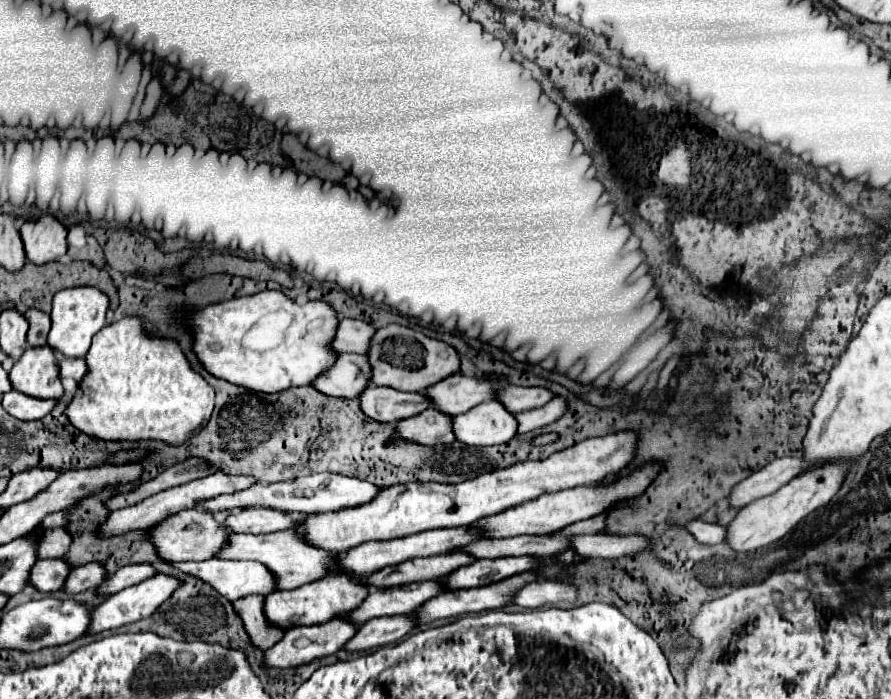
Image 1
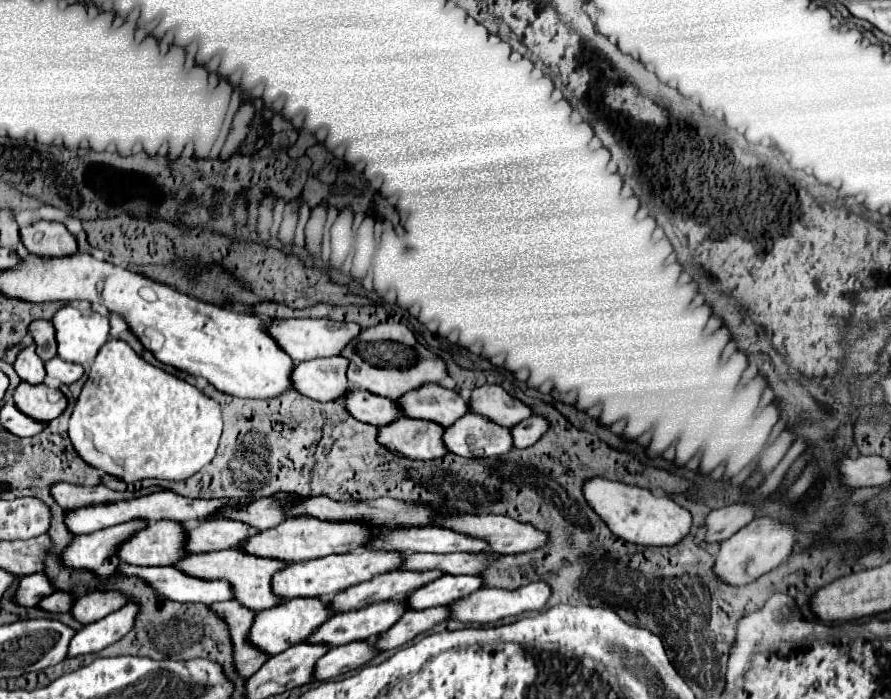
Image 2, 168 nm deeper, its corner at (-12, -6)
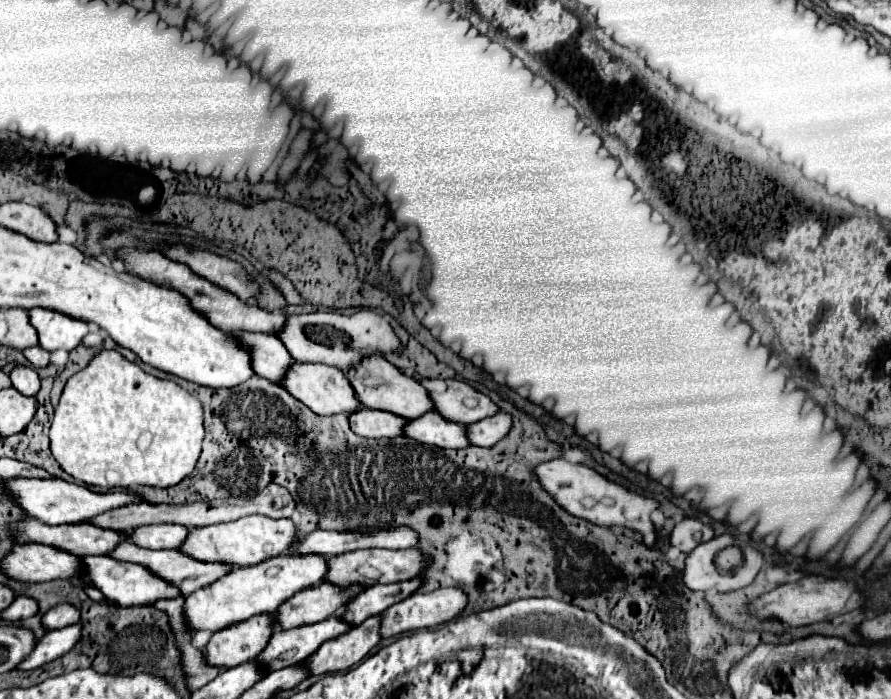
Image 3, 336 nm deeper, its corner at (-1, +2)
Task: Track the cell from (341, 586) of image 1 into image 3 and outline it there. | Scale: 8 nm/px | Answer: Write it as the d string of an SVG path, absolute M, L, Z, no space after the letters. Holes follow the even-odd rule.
M272 615L250 617L234 627L214 633L204 649L204 661L218 669L230 669L256 659L274 631Z

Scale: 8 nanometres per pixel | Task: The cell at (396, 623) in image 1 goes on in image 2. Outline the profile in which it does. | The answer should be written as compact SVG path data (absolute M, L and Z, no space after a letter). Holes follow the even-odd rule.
M353 641L349 645L331 647L329 653L315 667L317 681L335 679L349 671L355 671L361 665L367 665L369 661L373 661L379 653L381 651L377 649L375 641Z

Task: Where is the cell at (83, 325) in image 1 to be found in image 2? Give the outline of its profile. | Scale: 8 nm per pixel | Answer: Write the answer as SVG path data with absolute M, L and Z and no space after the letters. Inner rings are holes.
M65 305L55 313L53 325L55 325L55 331L57 331L59 357L65 359L65 361L71 361L71 363L89 365L95 359L97 351L109 339L109 319L105 315L95 313L95 311L79 311L77 307Z

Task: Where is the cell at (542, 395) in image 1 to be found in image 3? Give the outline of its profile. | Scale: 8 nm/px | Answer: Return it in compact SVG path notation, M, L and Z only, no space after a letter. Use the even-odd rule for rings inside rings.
M446 379L446 385L448 389L442 393L430 393L430 401L434 401L434 411L442 413L446 421L470 425L498 413L498 407L466 381Z

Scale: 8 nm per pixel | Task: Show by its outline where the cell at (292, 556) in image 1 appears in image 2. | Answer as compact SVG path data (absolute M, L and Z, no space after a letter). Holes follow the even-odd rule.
M225 549L187 555L175 567L201 579L227 579L235 587L237 601L253 611L263 611L281 603L281 599L273 593L273 573L277 573L277 569L285 569L285 565L285 561L273 561L273 557L251 557L251 553L245 553L243 549Z

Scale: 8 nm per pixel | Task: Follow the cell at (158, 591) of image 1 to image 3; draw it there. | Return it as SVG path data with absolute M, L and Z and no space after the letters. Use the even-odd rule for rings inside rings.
M76 623L76 625L64 627L64 629L56 629L56 631L46 633L36 643L34 653L30 653L30 657L26 657L26 661L22 661L22 665L18 665L18 669L22 669L22 671L38 669L38 667L42 667L42 665L58 659L60 655L68 653L78 643L80 631L82 631L82 625Z

